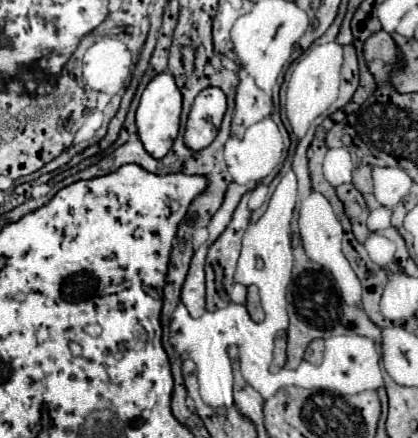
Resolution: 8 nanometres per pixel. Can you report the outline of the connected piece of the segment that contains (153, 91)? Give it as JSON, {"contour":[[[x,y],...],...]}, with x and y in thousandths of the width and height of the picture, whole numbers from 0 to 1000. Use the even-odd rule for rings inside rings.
{"contour":[[[385,167],[352,194],[328,244],[328,304],[347,345],[356,345],[366,363],[390,363],[404,349],[404,336],[414,331],[414,317],[428,304],[428,272],[433,272],[433,208],[423,203],[409,167]]]}

